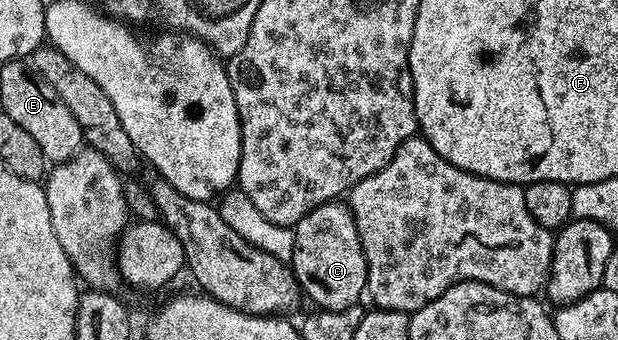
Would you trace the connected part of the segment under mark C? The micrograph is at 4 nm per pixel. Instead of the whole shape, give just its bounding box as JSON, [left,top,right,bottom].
[290,212,368,310]

